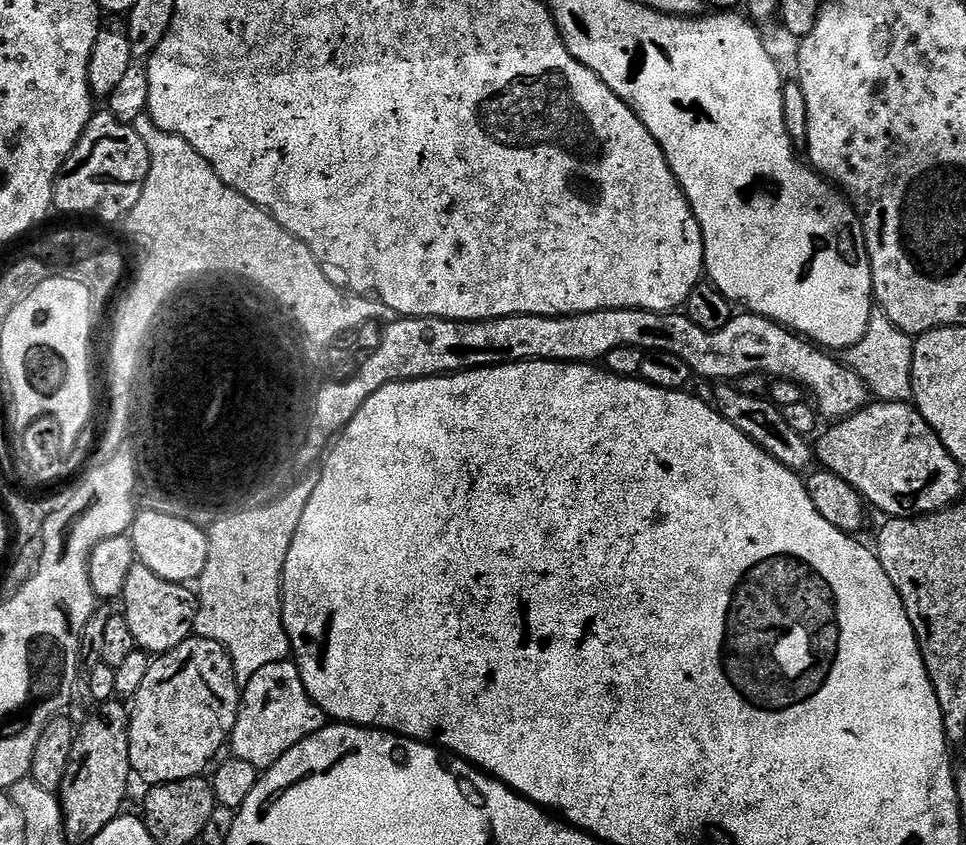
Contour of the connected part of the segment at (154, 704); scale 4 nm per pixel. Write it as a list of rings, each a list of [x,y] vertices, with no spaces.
[[[192,656],[177,664],[164,663],[168,662],[149,667],[131,701],[128,718],[128,767],[148,788],[180,784],[202,775],[220,747],[225,747],[240,709],[237,685],[214,661]]]

